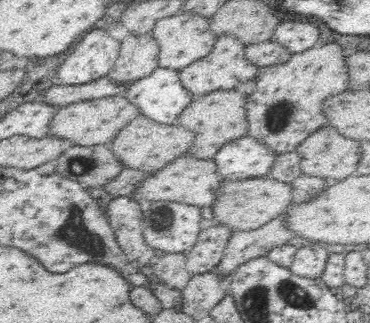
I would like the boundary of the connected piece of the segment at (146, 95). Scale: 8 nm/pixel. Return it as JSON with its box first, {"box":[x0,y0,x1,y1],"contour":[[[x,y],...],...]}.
{"box":[126,66,192,124],"contour":[[[160,66],[134,81],[126,98],[136,104],[142,114],[162,124],[174,124],[182,110],[192,104],[192,94],[182,86],[179,71]]]}

